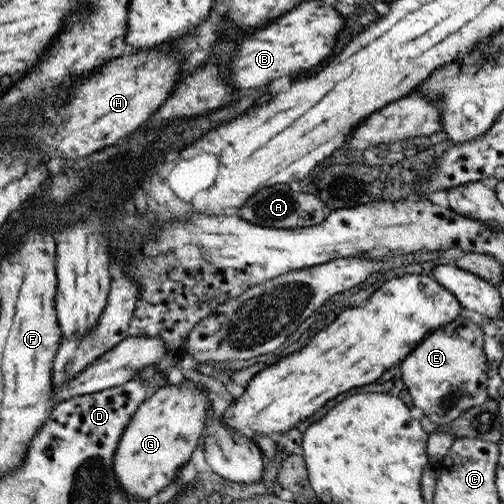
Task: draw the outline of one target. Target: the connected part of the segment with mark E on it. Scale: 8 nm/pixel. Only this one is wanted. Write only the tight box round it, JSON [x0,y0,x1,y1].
[400,315,490,425]

